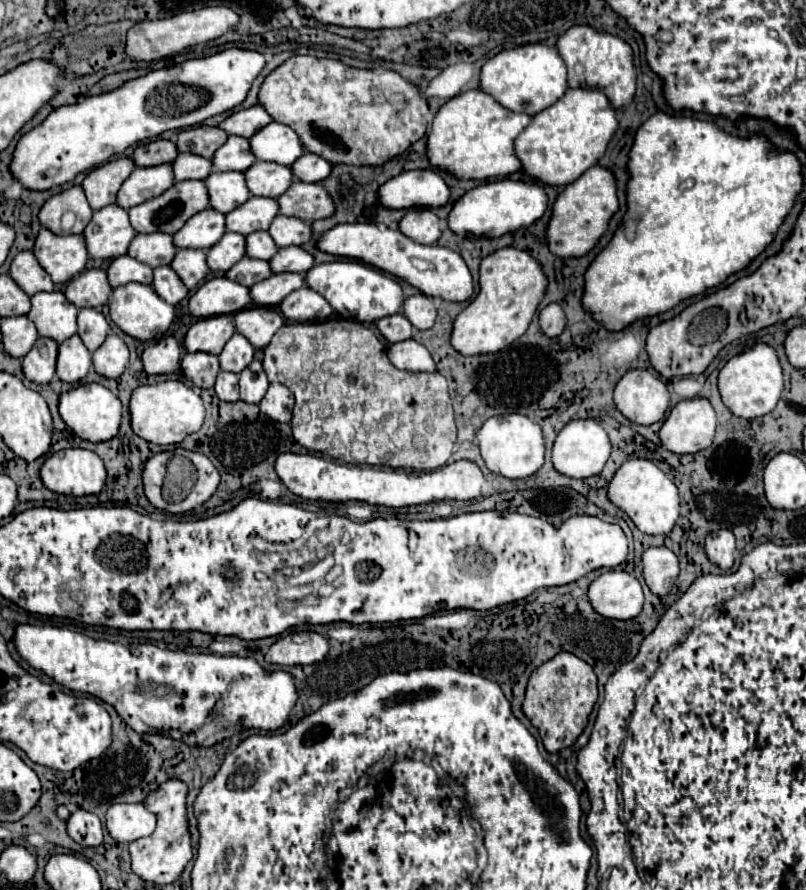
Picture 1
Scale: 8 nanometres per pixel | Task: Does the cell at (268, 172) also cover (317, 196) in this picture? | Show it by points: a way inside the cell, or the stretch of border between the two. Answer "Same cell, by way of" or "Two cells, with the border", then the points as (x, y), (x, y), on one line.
Two cells, with the border (277, 200), (277, 197), (279, 195), (282, 195), (283, 193), (285, 193), (285, 191), (289, 190), (289, 187), (292, 186), (294, 180)

